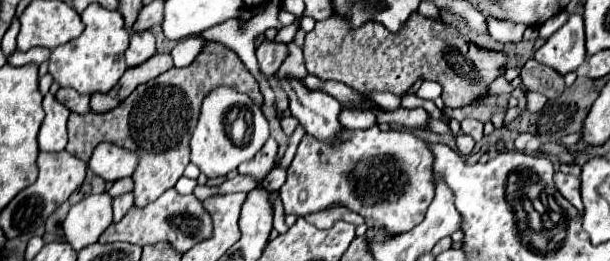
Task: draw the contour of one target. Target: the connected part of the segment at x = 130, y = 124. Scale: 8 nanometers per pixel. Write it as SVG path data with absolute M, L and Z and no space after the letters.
M209 42L205 50L195 58L187 68L171 68L157 80L141 84L121 106L107 114L71 114L67 122L67 152L83 162L89 162L95 146L99 142L111 142L133 152L139 152L139 168L133 174L133 194L135 206L147 206L157 200L165 190L173 188L183 176L185 166L189 164L189 138L195 130L195 120L203 96L217 86L233 86L239 92L251 96L259 106L263 96L259 92L257 80L247 72L239 56L219 42Z

